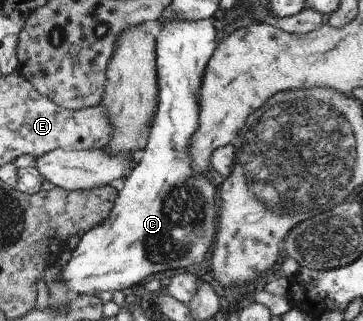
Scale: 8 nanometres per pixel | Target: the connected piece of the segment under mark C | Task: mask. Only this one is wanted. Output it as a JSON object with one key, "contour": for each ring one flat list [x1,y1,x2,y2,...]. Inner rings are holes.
{"contour":[[172,18,161,23,154,51,157,105,151,119,148,142,124,177,124,185,117,192,109,217,80,237,79,243,70,251,68,263,60,267,59,283,69,292,69,296,90,296,96,291,121,291,144,283,146,277,153,273,198,265,204,259,204,253,213,243,215,235,216,215,219,211,215,186,218,179,212,174,194,174,187,150,189,138,197,127,197,98,203,70,216,48,219,35,209,18]]}

